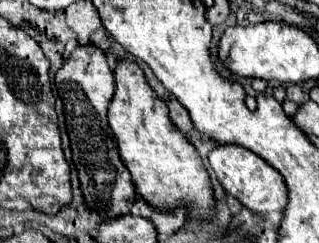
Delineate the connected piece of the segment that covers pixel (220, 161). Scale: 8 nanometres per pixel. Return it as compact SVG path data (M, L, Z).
M223 144L209 152L209 164L215 170L215 176L219 184L225 188L225 192L233 198L237 198L245 208L253 212L271 212L271 210L283 210L287 204L287 188L283 178L279 176L273 166L269 166L265 160L261 160L257 154L249 152L247 148L241 148L237 144Z

